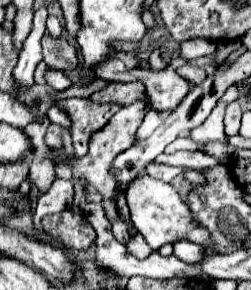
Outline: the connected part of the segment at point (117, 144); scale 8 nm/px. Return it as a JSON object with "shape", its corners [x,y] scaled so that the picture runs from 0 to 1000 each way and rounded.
{"shape":[[[546,355],[546,362],[514,362],[514,369],[474,376],[410,445],[394,445],[386,459],[371,459],[371,472],[363,472],[363,514],[355,514],[355,528],[347,528],[339,541],[259,548],[259,555],[251,555],[251,562],[283,583],[299,624],[339,624],[347,652],[378,652],[378,659],[410,679],[410,721],[418,721],[418,741],[426,741],[434,769],[458,769],[458,762],[474,755],[474,734],[466,734],[466,714],[458,714],[458,638],[466,638],[466,631],[450,624],[450,603],[434,597],[442,555],[450,555],[474,528],[490,528],[498,514],[514,514],[514,507],[538,500],[538,486],[546,486],[546,445],[554,445],[562,424],[570,424],[578,376],[594,383],[602,362],[586,355],[586,369],[578,369],[578,362]]]}

